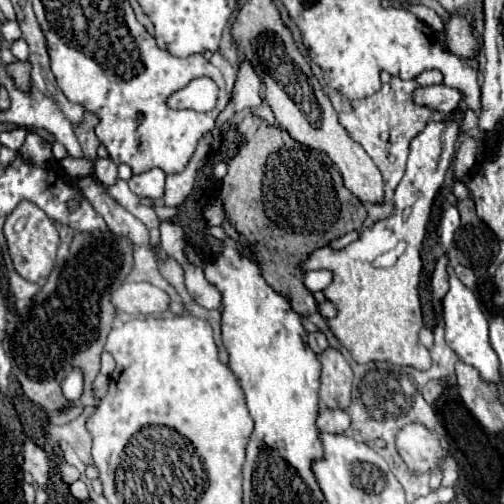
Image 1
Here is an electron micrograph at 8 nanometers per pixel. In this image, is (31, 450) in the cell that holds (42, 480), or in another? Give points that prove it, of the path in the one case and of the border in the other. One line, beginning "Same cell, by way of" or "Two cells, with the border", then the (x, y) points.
Same cell, by way of (41, 467)

